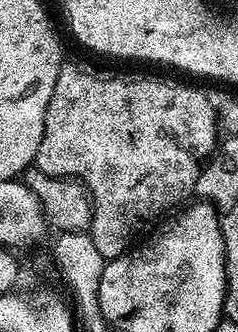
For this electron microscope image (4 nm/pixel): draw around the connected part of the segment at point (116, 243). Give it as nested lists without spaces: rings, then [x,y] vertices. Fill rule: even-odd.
[[[67,61],[56,76],[56,88],[52,88],[52,100],[48,100],[48,112],[44,116],[44,136],[34,157],[34,166],[40,172],[57,178],[72,178],[86,187],[92,199],[92,237],[103,260],[118,258],[131,249],[134,237],[145,228],[146,222],[161,216],[173,206],[181,207],[186,197],[194,194],[194,185],[200,176],[207,158],[214,153],[220,141],[219,111],[210,103],[210,98],[194,86],[173,82],[170,78],[149,78],[146,74],[97,74],[86,66],[77,66]]]

